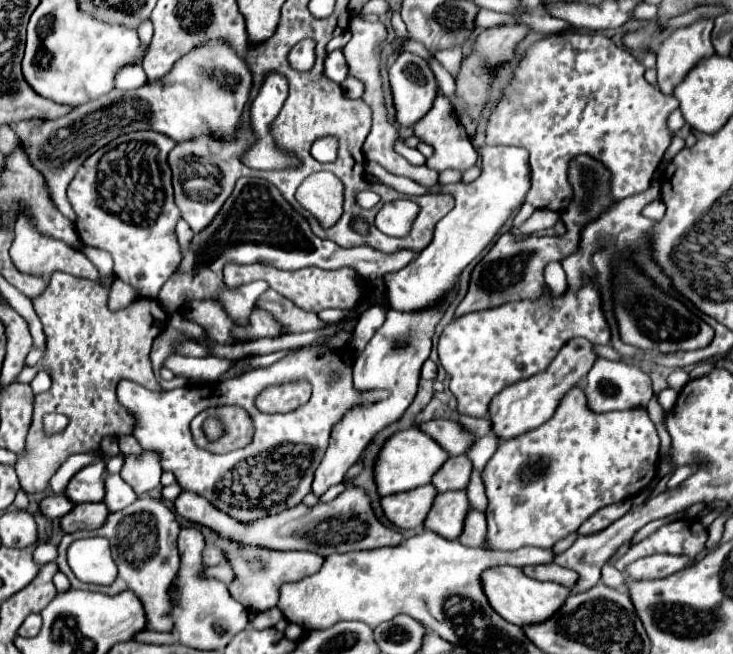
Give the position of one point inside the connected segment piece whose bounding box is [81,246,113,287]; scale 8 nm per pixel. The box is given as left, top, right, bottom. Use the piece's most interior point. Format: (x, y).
(103, 262)

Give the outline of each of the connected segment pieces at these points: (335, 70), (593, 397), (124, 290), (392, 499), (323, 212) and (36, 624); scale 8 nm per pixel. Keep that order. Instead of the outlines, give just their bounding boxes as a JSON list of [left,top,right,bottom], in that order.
[[325,50,347,84],[585,358,653,412],[109,280,137,311],[381,484,437,528],[295,172,343,228],[19,614,41,638]]

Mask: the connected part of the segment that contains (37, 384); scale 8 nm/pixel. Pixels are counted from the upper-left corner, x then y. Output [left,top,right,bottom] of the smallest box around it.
[31,368,51,394]

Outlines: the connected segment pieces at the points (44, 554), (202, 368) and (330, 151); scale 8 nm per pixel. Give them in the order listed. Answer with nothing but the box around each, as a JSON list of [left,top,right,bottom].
[[35,542,57,566],[165,356,235,382],[311,136,337,162]]

